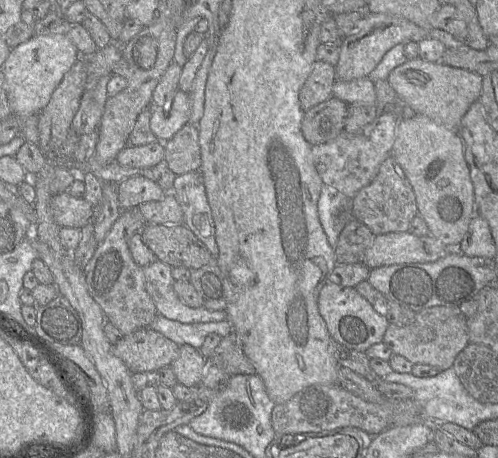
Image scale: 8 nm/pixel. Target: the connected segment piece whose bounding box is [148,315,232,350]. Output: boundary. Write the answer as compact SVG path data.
M156 315L148 328L163 334L179 346L188 344L197 350L208 334L216 333L224 337L232 331L232 325L227 319L219 322L181 323L162 315Z

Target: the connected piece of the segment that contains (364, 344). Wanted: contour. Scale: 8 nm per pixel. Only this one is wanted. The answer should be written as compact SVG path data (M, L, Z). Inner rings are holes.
M328 280L319 292L317 306L330 337L339 344L365 352L373 344L383 341L389 325L387 319L378 314L354 287L337 285Z

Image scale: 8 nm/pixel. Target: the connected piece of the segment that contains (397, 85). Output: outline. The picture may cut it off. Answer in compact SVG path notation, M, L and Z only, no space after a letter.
M420 58L407 60L394 68L387 78L396 94L415 114L424 115L433 121L458 132L461 120L475 101L479 100L482 76L441 62L428 62Z

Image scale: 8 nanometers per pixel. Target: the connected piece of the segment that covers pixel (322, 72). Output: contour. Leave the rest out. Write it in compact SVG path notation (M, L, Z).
M315 61L312 70L299 91L299 102L304 112L332 96L336 81L335 66Z

